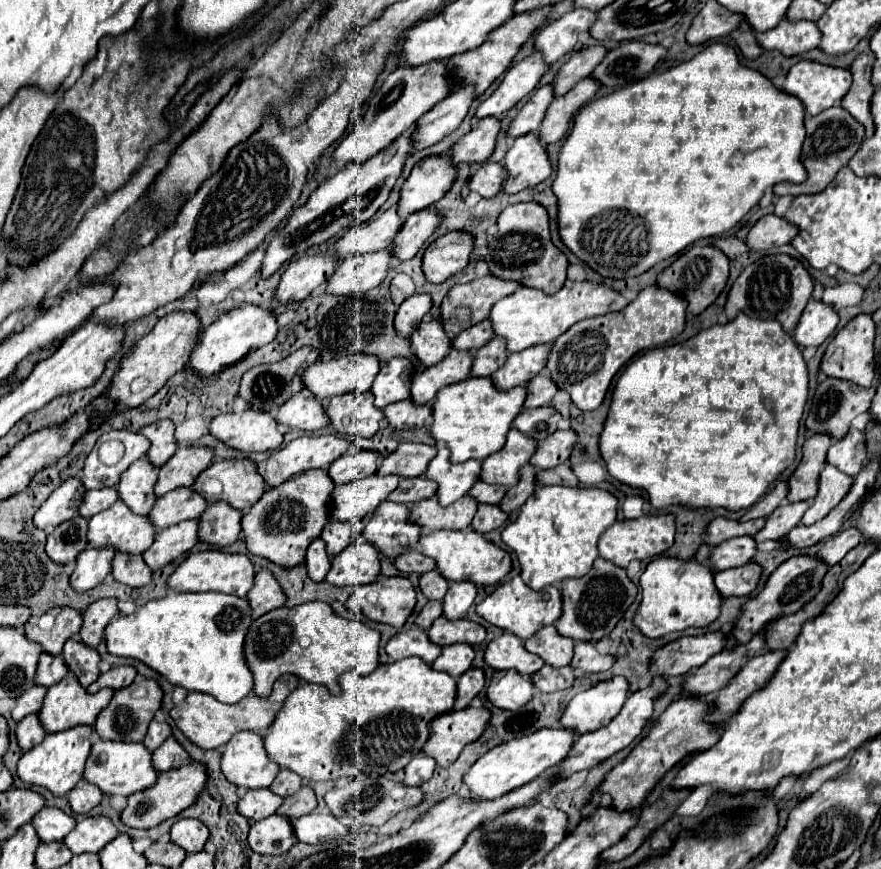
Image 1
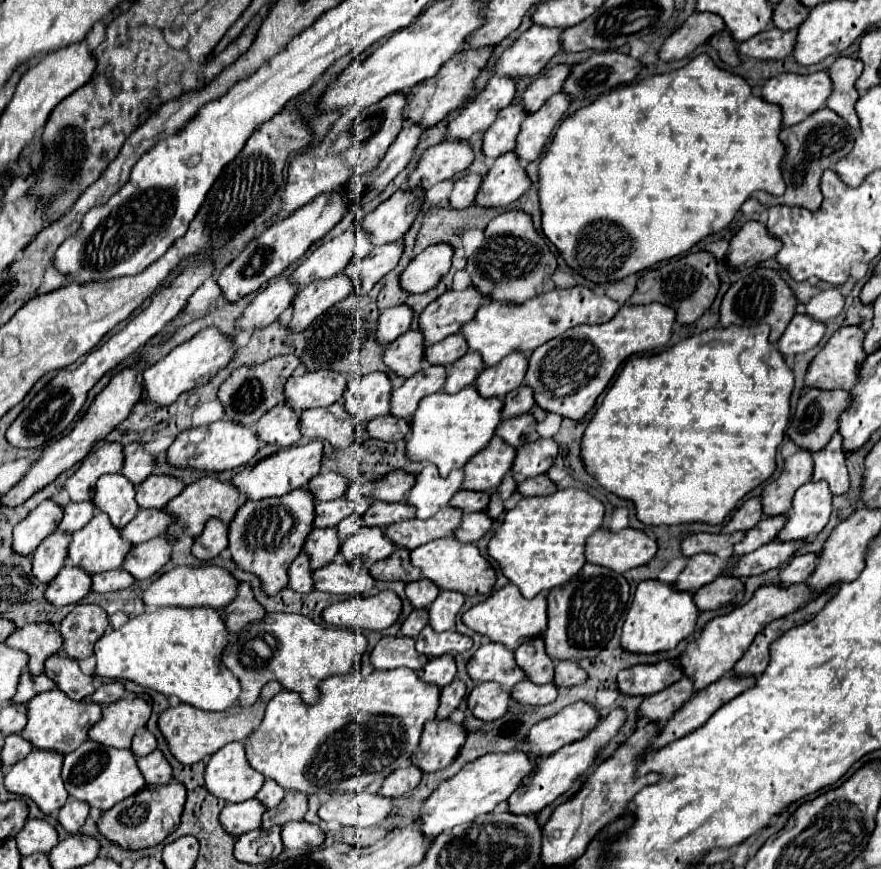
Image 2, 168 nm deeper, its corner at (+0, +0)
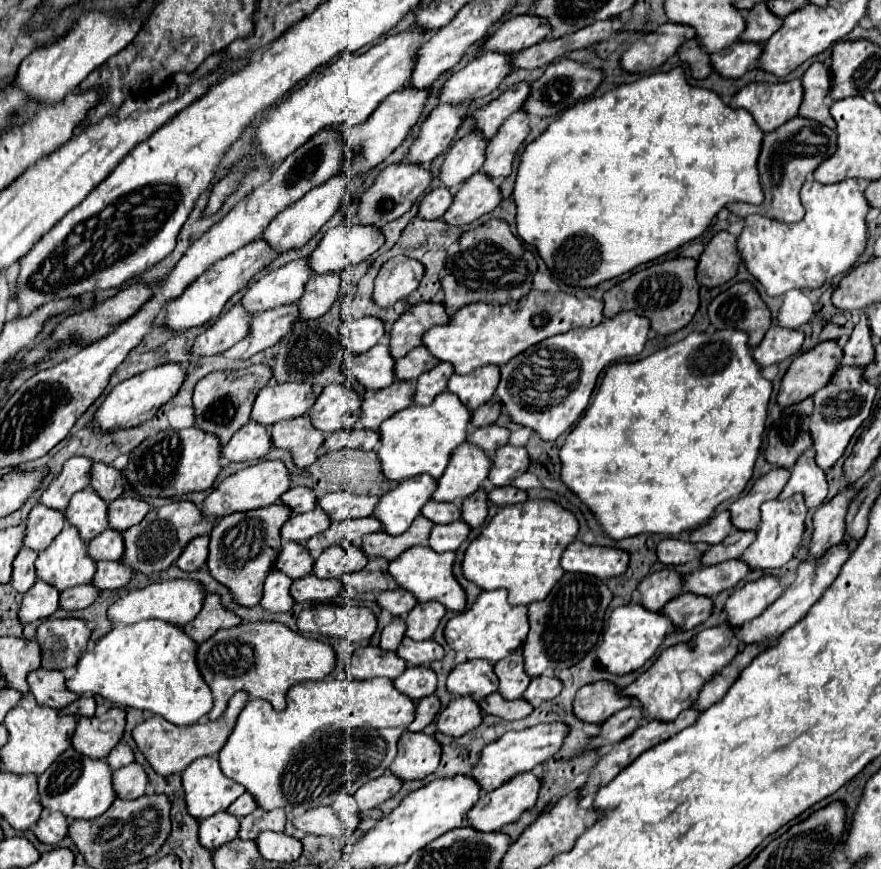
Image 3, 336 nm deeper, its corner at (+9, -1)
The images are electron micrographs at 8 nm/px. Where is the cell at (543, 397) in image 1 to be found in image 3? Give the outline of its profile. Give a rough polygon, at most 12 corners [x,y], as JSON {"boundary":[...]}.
{"boundary":[[492,398],[472,412],[470,424],[482,428],[494,424],[500,414]]}

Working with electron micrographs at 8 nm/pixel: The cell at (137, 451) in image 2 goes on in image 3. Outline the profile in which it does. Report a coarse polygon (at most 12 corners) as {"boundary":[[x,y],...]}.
{"boundary":[[90,468],[90,488],[112,502],[122,494],[122,474],[116,468]]}

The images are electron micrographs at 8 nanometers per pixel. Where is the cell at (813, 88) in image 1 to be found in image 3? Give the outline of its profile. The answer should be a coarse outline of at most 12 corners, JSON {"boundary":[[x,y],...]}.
{"boundary":[[800,80],[752,82],[730,100],[762,132],[798,114]]}

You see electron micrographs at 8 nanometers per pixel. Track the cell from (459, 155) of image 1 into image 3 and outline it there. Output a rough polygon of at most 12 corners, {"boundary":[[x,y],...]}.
{"boundary":[[386,166],[348,224],[384,228],[406,214],[432,174]]}

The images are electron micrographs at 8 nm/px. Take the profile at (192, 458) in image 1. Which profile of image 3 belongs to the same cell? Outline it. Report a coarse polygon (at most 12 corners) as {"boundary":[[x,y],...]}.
{"boundary":[[120,496],[108,504],[108,528],[124,532],[146,516],[144,500]]}

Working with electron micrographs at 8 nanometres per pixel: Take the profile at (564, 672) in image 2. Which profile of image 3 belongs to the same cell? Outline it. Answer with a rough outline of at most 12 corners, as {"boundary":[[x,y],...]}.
{"boundary":[[554,676],[532,678],[522,698],[528,702],[552,700],[562,692]]}

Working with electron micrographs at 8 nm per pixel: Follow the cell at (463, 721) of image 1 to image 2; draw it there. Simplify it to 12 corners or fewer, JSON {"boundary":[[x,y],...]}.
{"boundary":[[451,719],[427,721],[411,761],[423,773],[457,757],[467,729]]}

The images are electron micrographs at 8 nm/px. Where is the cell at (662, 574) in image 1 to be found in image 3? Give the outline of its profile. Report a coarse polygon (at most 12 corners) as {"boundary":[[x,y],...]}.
{"boundary":[[640,604],[610,613],[596,650],[600,668],[636,672],[672,622]]}

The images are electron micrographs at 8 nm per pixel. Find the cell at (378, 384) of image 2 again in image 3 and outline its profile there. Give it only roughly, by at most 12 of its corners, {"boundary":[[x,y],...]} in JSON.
{"boundary":[[326,386],[308,416],[324,434],[354,428],[362,400]]}

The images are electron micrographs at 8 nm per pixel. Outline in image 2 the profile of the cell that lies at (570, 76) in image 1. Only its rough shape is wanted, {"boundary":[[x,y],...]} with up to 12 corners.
{"boundary":[[553,65],[523,93],[525,109],[535,113],[547,97],[563,91],[571,65]]}

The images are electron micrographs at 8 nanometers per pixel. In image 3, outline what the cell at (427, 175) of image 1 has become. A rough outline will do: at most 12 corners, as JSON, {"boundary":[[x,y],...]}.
{"boundary":[[336,226],[310,252],[316,276],[360,264],[382,244],[380,230]]}

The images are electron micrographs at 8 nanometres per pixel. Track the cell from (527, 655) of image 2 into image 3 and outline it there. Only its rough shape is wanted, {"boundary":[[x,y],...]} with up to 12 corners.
{"boundary":[[522,652],[494,664],[498,692],[506,700],[522,696],[526,678]]}

